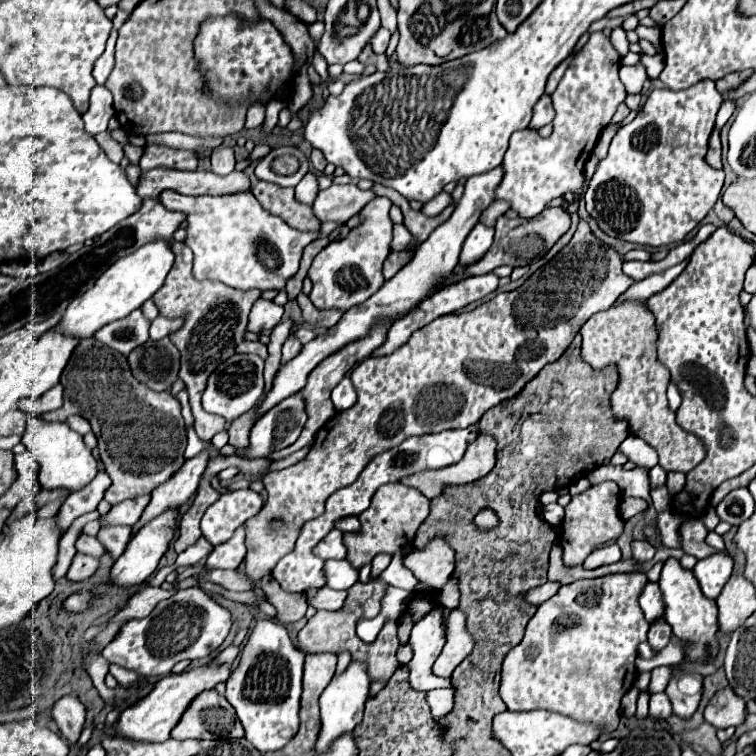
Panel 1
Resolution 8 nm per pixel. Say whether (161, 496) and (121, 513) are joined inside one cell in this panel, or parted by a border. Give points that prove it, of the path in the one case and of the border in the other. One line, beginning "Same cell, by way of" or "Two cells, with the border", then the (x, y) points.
Two cells, with the border (132, 525), (138, 523), (138, 521), (141, 519), (144, 509), (146, 509), (147, 504), (151, 501), (151, 494)

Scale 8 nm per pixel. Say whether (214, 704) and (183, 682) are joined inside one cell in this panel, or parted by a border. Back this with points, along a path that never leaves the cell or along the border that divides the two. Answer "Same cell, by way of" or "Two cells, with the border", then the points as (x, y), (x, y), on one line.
Two cells, with the border (171, 738), (171, 732), (178, 724), (179, 718), (182, 718), (183, 712), (186, 712), (186, 709), (190, 707), (192, 701), (200, 693), (215, 689)

